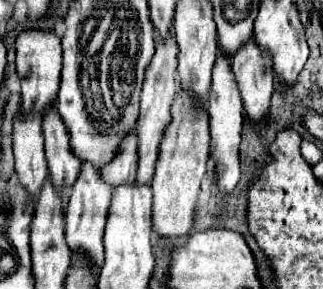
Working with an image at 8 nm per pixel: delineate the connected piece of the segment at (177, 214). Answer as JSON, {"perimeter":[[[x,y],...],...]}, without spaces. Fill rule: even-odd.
{"perimeter":[[[178,93],[174,101],[174,121],[170,129],[166,129],[166,141],[162,141],[162,149],[158,155],[158,169],[152,185],[154,191],[152,229],[160,239],[180,239],[190,235],[208,161],[210,131],[208,131],[206,111],[202,109],[198,117],[190,117],[190,113],[186,113],[186,101],[182,103],[180,101],[182,93]]]}

